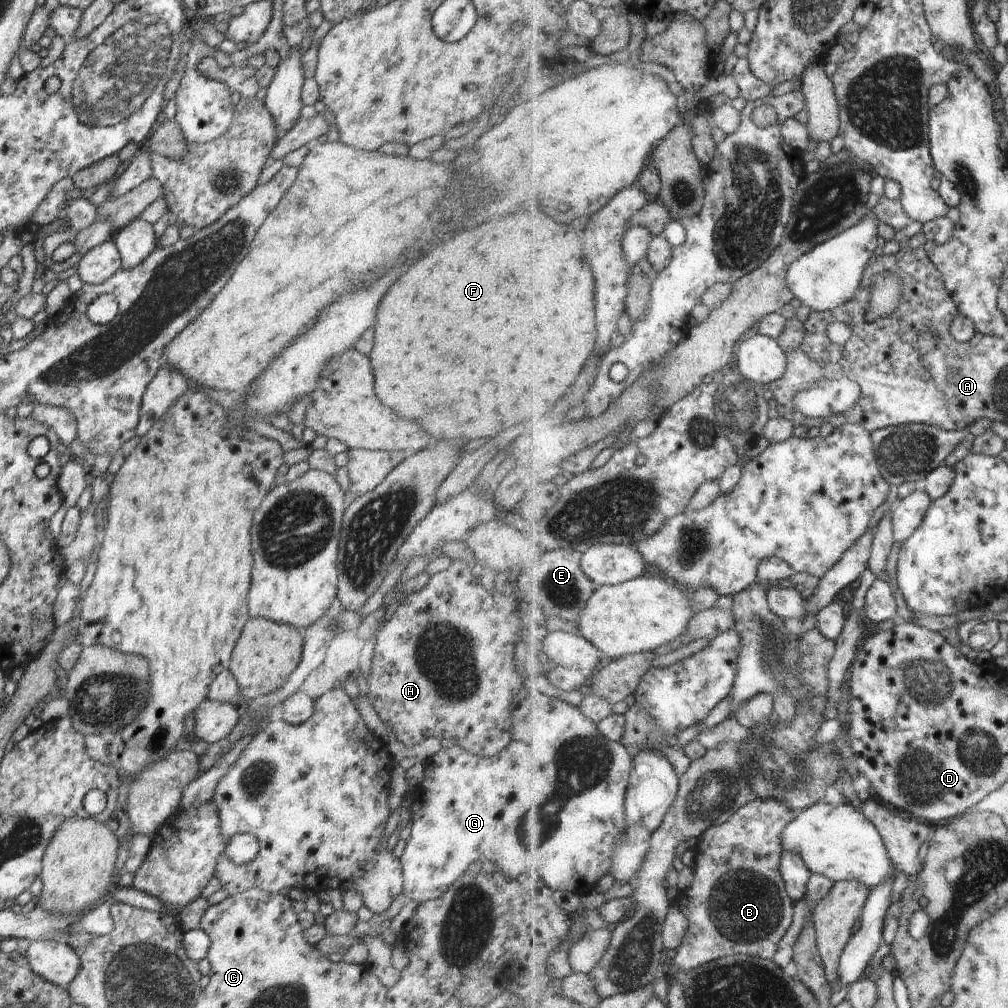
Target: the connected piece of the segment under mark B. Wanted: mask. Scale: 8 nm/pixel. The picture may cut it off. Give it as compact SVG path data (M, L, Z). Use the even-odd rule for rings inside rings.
M754 799L740 808L732 820L712 826L701 837L689 857L694 872L693 883L677 896L675 904L690 920L690 929L673 962L675 970L685 972L704 964L732 955L752 955L774 960L780 950L780 942L793 926L797 902L790 896L787 882L782 874L784 844L782 836L786 828L800 813L790 804L780 800Z

